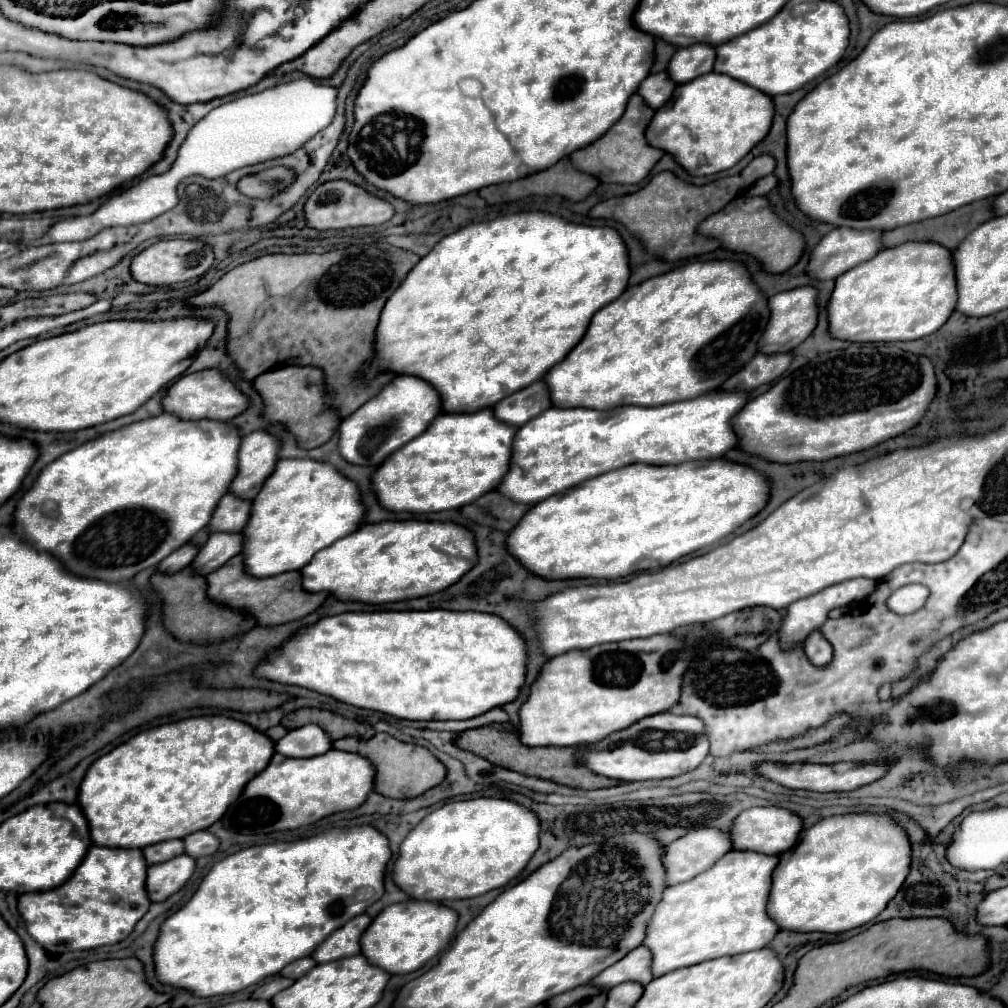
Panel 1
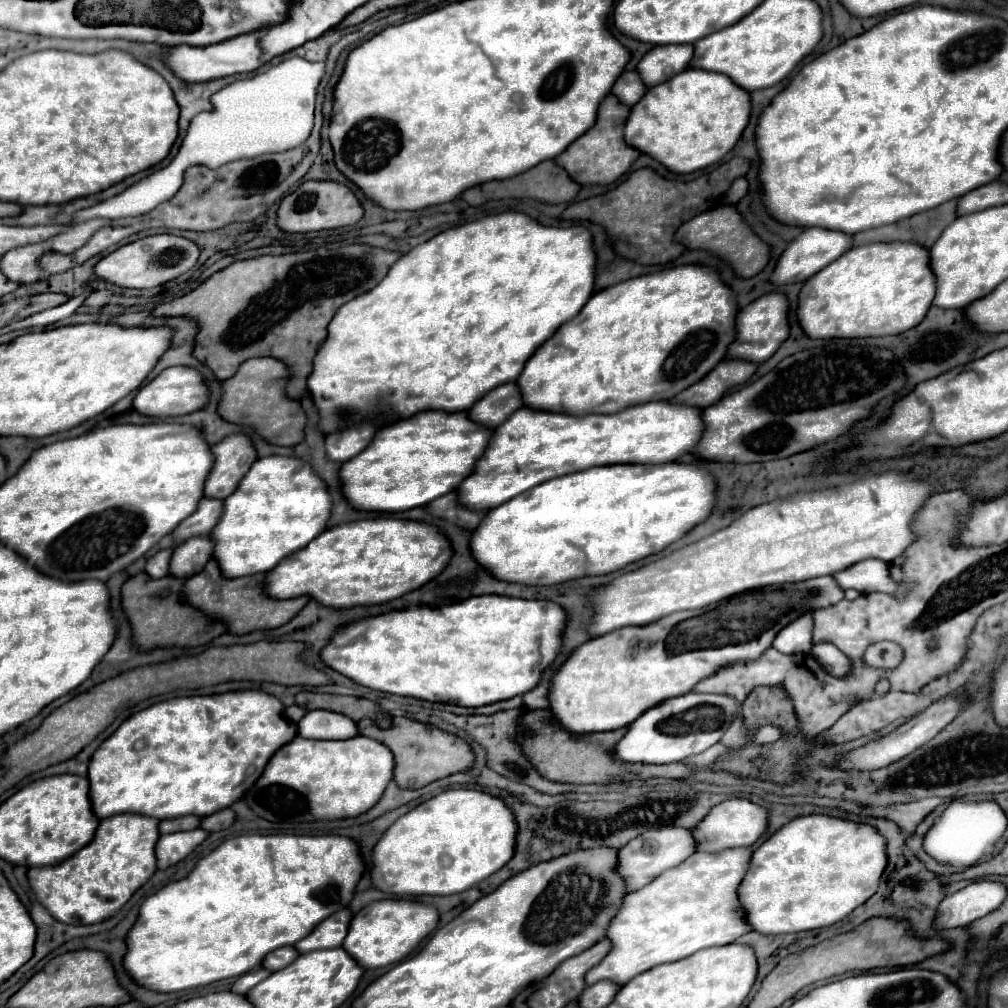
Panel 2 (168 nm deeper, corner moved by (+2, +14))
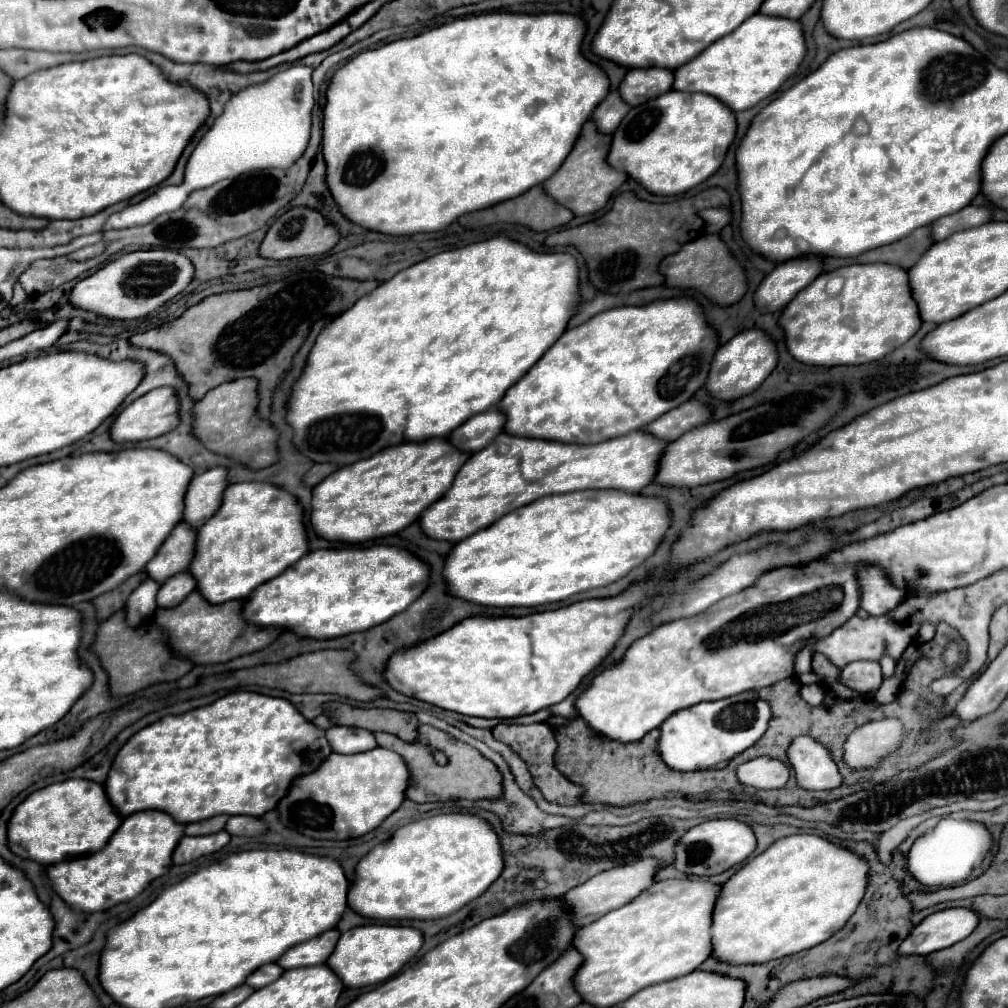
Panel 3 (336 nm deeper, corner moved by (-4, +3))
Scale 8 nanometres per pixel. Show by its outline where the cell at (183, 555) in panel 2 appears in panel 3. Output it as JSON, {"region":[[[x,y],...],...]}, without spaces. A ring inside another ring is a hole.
{"region":[[[182,571],[174,577],[170,577],[158,591],[156,595],[156,605],[160,609],[170,609],[170,607],[176,607],[184,597],[188,597],[192,591],[196,589],[194,585],[194,579],[188,571]]]}

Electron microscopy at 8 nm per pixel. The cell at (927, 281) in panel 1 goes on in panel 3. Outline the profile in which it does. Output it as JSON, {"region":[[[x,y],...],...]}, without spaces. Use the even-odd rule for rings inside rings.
{"region":[[[868,263],[868,265],[850,265],[838,271],[818,275],[808,287],[800,291],[788,303],[778,319],[778,325],[784,331],[786,351],[804,365],[812,367],[836,367],[836,365],[862,365],[878,361],[890,351],[904,345],[922,325],[922,319],[908,295],[908,285],[904,283],[904,269],[886,263]]]}

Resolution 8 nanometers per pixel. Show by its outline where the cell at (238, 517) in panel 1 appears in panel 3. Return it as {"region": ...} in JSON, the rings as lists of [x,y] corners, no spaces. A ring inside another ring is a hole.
{"region":[[[180,523],[170,531],[158,553],[144,567],[150,579],[156,583],[164,583],[172,575],[188,569],[190,559],[194,557],[194,541],[196,531],[188,531],[188,527],[180,527]]]}

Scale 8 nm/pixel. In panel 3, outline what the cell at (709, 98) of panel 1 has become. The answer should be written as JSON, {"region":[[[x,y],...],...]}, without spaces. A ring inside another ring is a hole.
{"region":[[[668,91],[626,113],[626,117],[612,133],[612,145],[606,161],[610,167],[622,169],[628,177],[638,181],[646,191],[654,195],[680,195],[706,181],[722,165],[734,135],[736,119],[728,107],[720,107],[720,103],[708,99],[708,95],[676,95],[676,91]]]}

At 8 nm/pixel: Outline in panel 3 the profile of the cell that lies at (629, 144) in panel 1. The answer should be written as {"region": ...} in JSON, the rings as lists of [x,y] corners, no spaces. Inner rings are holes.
{"region":[[[582,127],[570,155],[560,165],[560,169],[542,183],[542,189],[562,207],[570,209],[576,217],[580,215],[592,215],[600,211],[610,195],[628,179],[626,173],[610,169],[606,163],[606,153],[610,147],[610,135],[600,135],[596,127]]]}

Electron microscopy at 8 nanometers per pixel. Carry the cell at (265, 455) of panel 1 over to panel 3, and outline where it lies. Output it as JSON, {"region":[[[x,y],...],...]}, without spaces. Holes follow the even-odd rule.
{"region":[[[214,467],[206,473],[192,477],[184,495],[184,517],[182,521],[188,523],[192,529],[202,527],[222,503],[222,493],[226,487],[226,469]]]}

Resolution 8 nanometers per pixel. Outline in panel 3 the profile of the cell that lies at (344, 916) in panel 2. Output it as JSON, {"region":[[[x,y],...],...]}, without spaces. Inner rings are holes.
{"region":[[[336,929],[324,931],[322,935],[298,943],[296,947],[288,949],[276,963],[280,963],[282,969],[296,969],[296,967],[312,967],[312,965],[322,965],[326,963],[328,955],[332,953],[332,947],[336,945],[336,939],[340,933]]]}

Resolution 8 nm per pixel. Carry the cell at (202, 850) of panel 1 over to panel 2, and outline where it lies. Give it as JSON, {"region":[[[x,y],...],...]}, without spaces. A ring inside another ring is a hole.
{"region":[[[226,808],[226,810],[220,810],[220,812],[212,814],[210,818],[204,818],[204,820],[200,822],[200,826],[202,826],[204,830],[218,832],[218,830],[226,830],[232,822],[234,822],[234,814],[232,814],[232,810]]]}

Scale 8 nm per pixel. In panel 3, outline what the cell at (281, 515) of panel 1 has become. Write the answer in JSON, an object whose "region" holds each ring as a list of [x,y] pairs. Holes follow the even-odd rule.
{"region":[[[236,483],[236,485],[226,487],[226,491],[222,495],[220,511],[216,511],[216,515],[212,519],[208,519],[198,529],[198,535],[196,535],[196,551],[194,551],[194,557],[192,557],[192,561],[190,561],[190,565],[188,565],[186,571],[192,571],[192,577],[196,579],[196,591],[204,599],[208,599],[210,605],[220,605],[220,603],[226,603],[226,601],[232,601],[232,599],[246,599],[246,595],[250,595],[258,585],[262,585],[262,583],[278,577],[284,569],[288,569],[292,563],[296,563],[306,553],[308,553],[308,543],[306,543],[306,531],[304,531],[304,525],[302,525],[302,507],[298,505],[296,497],[292,497],[284,489],[280,489],[276,485],[270,485],[270,483]]]}

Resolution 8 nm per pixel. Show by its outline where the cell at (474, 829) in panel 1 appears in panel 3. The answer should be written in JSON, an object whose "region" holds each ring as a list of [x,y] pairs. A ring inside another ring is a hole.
{"region":[[[436,815],[400,827],[392,839],[376,845],[356,865],[354,881],[348,889],[348,907],[368,919],[402,921],[402,919],[440,919],[462,909],[480,897],[504,869],[500,839],[492,827],[476,815]]]}

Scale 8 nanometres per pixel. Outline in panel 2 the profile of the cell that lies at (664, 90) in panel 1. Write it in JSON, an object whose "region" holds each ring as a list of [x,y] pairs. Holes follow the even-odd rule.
{"region":[[[636,70],[634,72],[624,72],[612,88],[612,92],[620,98],[620,102],[624,102],[628,106],[634,106],[646,94],[646,90],[648,88],[646,88],[646,84],[642,82],[642,78]]]}

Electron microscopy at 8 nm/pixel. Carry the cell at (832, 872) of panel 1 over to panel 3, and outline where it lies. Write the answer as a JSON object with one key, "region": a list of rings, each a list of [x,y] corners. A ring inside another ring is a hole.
{"region":[[[802,833],[778,839],[722,883],[712,909],[712,957],[728,965],[758,965],[800,953],[830,939],[856,911],[860,895],[864,895],[866,873],[868,867],[852,851],[844,851],[818,835]]]}

